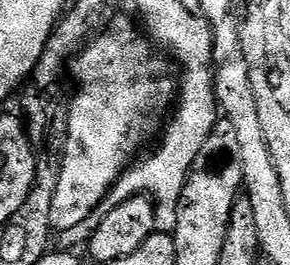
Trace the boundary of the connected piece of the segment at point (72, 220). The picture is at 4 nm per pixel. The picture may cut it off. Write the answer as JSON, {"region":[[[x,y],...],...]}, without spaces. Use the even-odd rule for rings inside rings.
{"region":[[[115,18],[69,65],[69,75],[78,83],[78,97],[70,104],[66,150],[60,157],[60,186],[52,198],[52,229],[59,233],[79,225],[101,205],[119,176],[142,152],[142,143],[154,128],[154,116],[160,115],[170,95],[171,100],[175,95],[175,81],[173,84],[166,77],[165,62],[154,56],[150,46],[149,39],[134,36],[132,21]]]}

